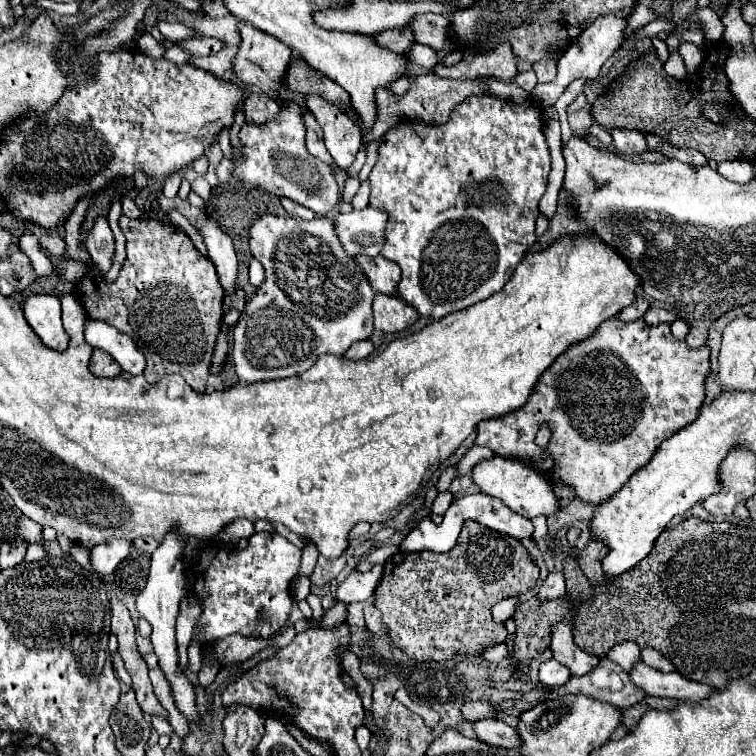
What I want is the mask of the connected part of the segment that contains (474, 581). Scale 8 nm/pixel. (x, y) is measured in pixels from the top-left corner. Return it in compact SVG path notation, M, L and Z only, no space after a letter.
M464 521L458 543L448 553L396 553L384 565L384 575L374 591L374 607L380 609L384 625L390 629L392 643L414 661L448 661L456 655L480 657L484 649L504 643L506 627L492 623L492 605L510 597L522 595L536 585L538 567L530 561L528 551L520 541L498 535L474 521Z

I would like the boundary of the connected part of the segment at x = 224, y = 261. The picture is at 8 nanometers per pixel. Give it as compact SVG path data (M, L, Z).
M200 219L196 227L206 241L210 261L216 265L220 285L224 287L226 295L234 295L238 291L238 285L236 285L238 259L234 253L232 239L218 227L214 219Z

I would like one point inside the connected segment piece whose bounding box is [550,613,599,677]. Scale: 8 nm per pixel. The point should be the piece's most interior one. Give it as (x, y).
(562, 646)

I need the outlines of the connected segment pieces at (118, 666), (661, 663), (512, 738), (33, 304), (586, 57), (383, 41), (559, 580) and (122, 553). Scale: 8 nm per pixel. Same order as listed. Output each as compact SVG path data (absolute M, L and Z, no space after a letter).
M112 653L112 665L117 671L119 678L127 685L132 687L132 679L129 673L126 671L124 663L122 663L122 657L118 653Z
M642 647L642 661L644 661L648 667L654 667L654 669L658 669L658 671L662 671L662 673L674 671L672 663L670 663L666 657L662 657L658 651L648 649L648 647Z
M480 719L472 723L476 737L488 745L502 747L502 749L518 749L520 737L514 727L504 723L502 719Z
M32 295L22 303L24 317L40 341L54 349L62 351L68 347L68 337L62 329L62 307L56 295Z
M616 11L612 15L606 15L606 17L600 17L596 19L572 45L570 49L562 55L562 59L558 61L558 75L554 81L550 83L544 83L544 85L536 85L534 89L534 99L540 103L540 105L554 105L558 101L558 97L562 95L562 91L574 81L574 79L584 79L584 81L590 81L590 79L596 79L598 73L600 73L600 67L604 65L604 61L624 43L624 37L622 37L622 31L626 29L626 19L628 19L628 13L626 11Z
M396 27L396 29L386 29L374 35L374 41L378 41L380 47L398 51L398 53L408 53L410 45L414 43L412 33L406 27Z
M550 573L538 591L538 601L544 603L544 601L552 601L552 599L562 599L562 597L566 597L564 575L562 573Z
M108 539L90 551L92 571L100 577L114 573L116 565L128 557L132 543L126 539Z

